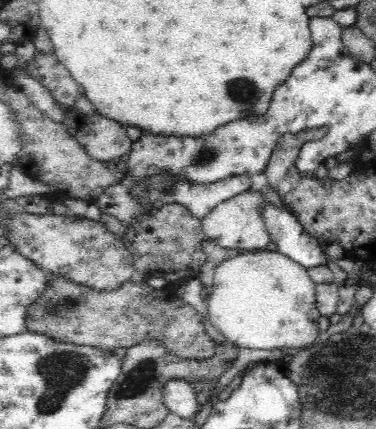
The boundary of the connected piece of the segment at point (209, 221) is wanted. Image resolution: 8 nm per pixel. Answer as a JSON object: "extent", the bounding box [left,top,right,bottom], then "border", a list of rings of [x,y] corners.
{"extent":[202,188,270,252],"border":[[[249,188],[237,196],[221,202],[211,212],[208,212],[202,218],[203,234],[221,248],[238,248],[240,252],[265,251],[267,243],[270,241],[262,215],[263,207],[266,204],[266,198],[260,190]]]}

